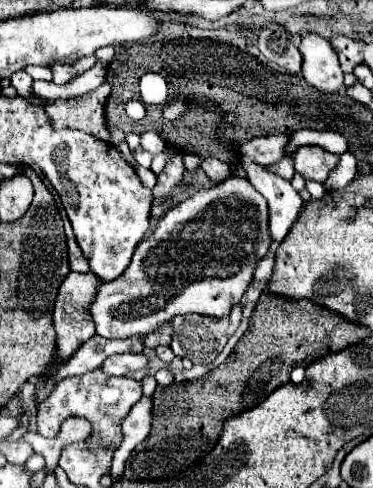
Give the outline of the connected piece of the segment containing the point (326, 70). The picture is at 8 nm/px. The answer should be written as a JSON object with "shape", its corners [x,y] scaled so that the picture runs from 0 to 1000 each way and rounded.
{"shape":[[[820,68],[804,88],[815,162],[874,191],[906,191],[922,178],[922,150],[885,86],[839,68]]]}

